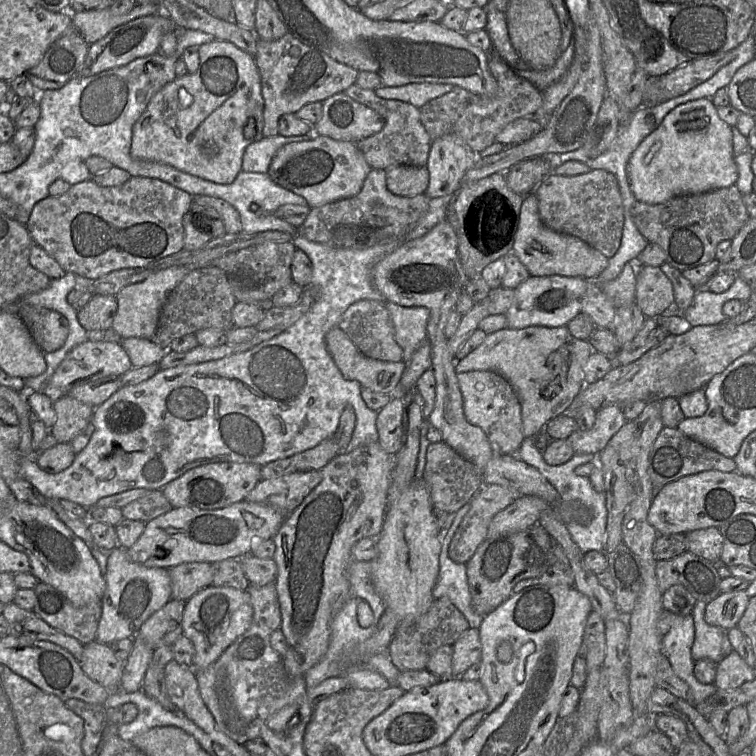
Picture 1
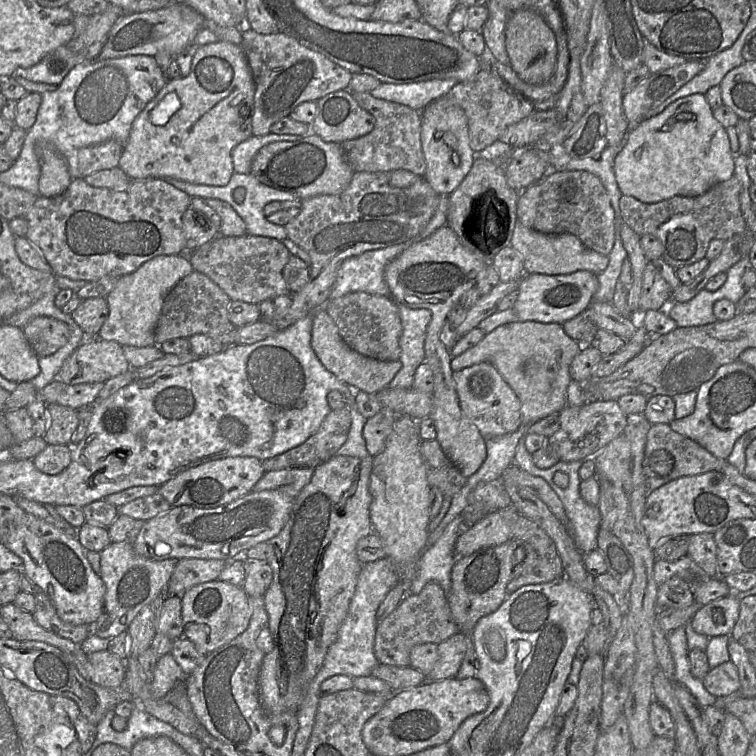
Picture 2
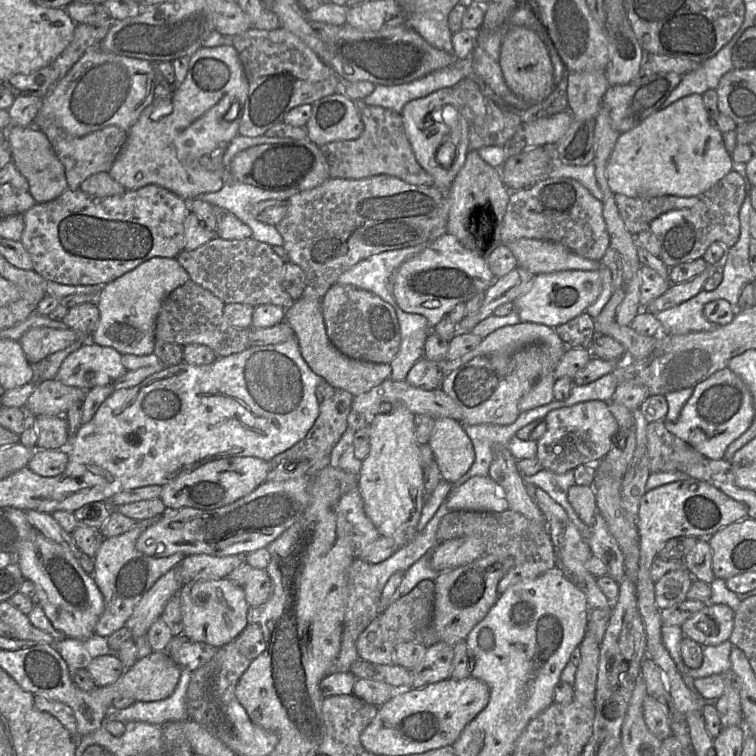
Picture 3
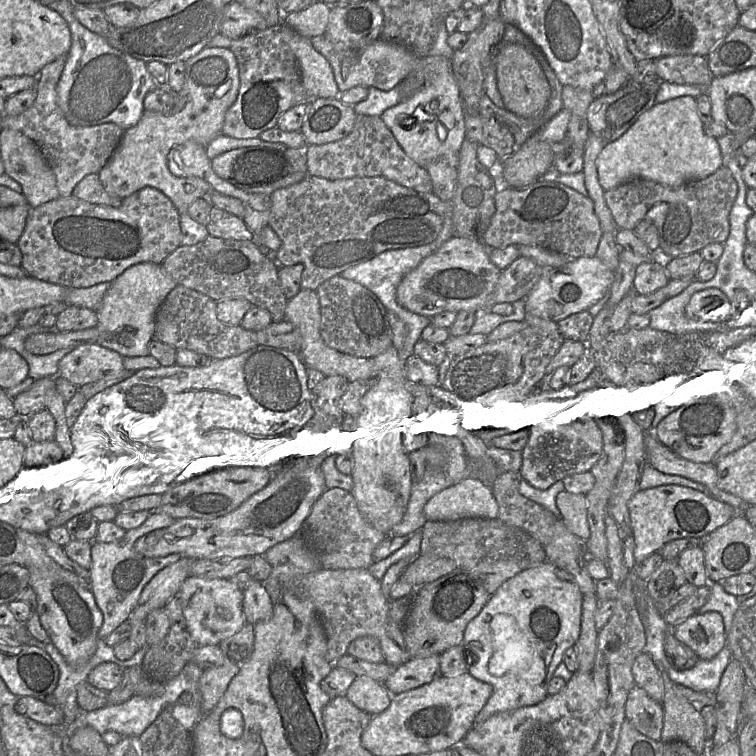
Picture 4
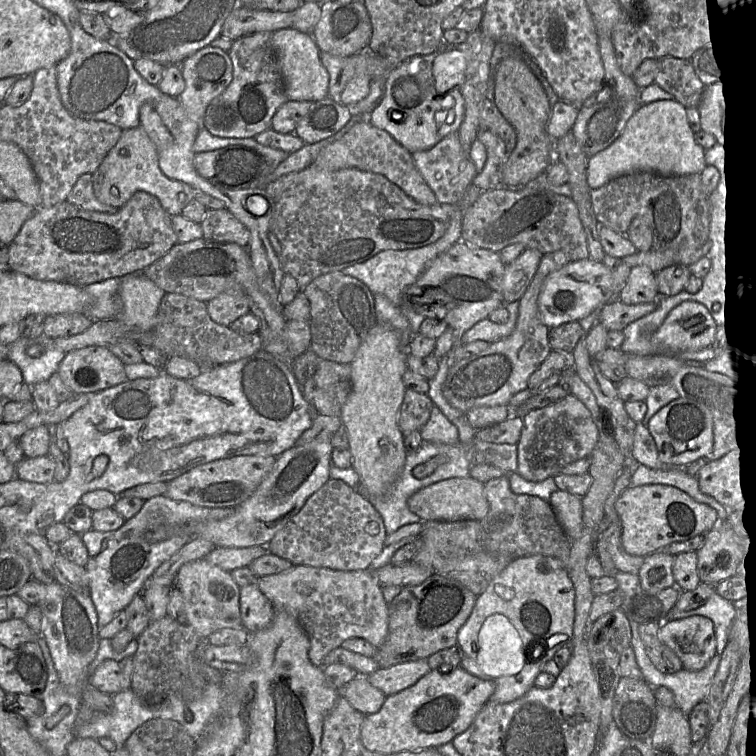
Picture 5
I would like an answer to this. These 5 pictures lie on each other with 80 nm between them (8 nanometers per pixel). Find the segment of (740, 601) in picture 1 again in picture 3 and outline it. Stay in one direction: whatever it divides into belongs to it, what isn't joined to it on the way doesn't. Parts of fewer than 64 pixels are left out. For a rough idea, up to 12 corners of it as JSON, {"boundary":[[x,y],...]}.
{"boundary":[[706,604],[680,626],[702,647],[729,639],[735,611]]}

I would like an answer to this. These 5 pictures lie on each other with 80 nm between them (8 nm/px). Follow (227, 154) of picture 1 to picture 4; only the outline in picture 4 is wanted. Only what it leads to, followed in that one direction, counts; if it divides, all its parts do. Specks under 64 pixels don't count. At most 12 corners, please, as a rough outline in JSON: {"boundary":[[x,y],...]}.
{"boundary":[[229,48],[185,61],[169,115],[143,112],[98,173],[121,199],[152,187],[180,212],[211,186],[168,154],[222,134],[238,96]]}

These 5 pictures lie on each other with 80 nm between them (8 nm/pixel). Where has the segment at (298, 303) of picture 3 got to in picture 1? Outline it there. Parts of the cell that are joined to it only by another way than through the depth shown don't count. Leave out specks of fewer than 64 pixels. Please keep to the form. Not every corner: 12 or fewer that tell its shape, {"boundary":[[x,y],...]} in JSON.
{"boundary":[[338,326],[329,354],[344,377],[391,394],[407,366],[365,356]]}

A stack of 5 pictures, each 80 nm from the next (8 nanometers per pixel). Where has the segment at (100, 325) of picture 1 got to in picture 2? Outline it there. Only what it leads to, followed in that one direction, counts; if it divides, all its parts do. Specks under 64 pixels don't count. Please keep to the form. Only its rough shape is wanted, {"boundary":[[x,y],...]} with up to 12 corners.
{"boundary":[[106,298],[82,300],[71,316],[87,337],[108,314]]}

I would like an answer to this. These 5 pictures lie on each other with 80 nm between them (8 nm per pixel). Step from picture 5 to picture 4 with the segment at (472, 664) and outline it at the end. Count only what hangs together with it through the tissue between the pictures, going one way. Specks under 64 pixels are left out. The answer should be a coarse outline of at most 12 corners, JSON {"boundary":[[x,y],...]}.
{"boundary":[[549,561],[466,626],[493,687],[474,725],[538,704],[579,637],[582,597]]}

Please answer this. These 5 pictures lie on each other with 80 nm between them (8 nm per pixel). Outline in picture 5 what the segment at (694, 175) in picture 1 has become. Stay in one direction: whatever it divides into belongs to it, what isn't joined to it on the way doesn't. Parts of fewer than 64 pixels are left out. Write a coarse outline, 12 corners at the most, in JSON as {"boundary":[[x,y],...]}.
{"boundary":[[675,99],[642,104],[588,160],[591,189],[636,171],[701,173],[705,149]]}

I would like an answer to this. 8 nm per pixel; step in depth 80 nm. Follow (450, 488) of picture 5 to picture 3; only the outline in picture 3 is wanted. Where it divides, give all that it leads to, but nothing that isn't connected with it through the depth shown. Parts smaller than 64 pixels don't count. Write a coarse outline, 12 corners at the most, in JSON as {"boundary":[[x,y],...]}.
{"boundary":[[487,476],[471,477],[444,502],[451,511],[503,512],[509,502]]}

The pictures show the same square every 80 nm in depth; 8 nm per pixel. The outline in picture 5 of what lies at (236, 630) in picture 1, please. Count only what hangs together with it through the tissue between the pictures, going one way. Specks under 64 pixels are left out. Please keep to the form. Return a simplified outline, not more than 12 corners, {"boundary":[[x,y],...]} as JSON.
{"boundary":[[205,559],[180,568],[174,586],[201,640],[243,627],[240,587]]}

